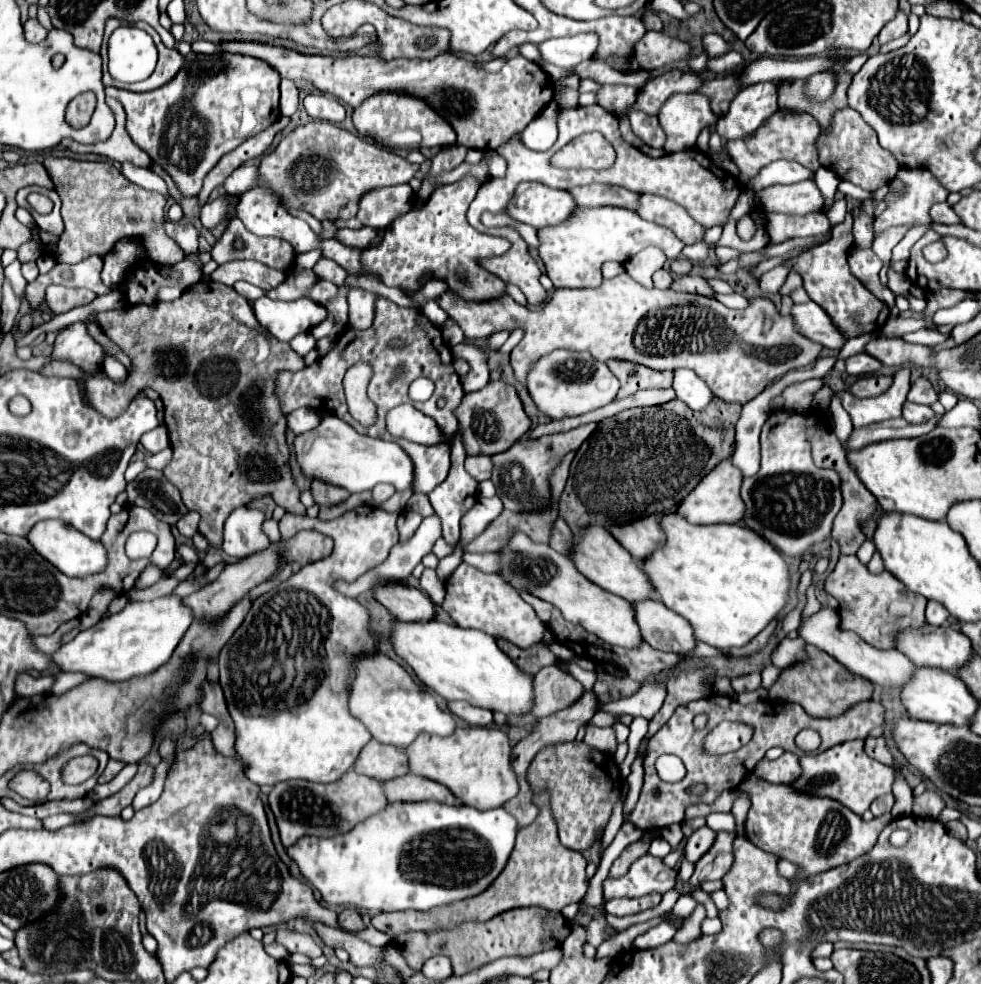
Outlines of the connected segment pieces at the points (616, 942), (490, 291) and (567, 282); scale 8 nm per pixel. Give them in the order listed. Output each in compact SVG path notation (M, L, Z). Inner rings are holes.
M660 916L649 920L648 922L639 923L630 926L629 928L620 931L615 937L604 941L597 949L595 958L600 959L603 957L617 957L625 951L630 951L632 948L632 942L637 935L645 933L650 928L657 926L665 916Z
M471 175L463 177L453 185L439 187L417 211L409 211L395 219L385 231L383 241L361 253L361 265L365 271L381 273L385 285L397 285L411 291L419 289L419 277L429 271L435 279L445 279L453 293L469 301L485 301L503 295L505 283L497 275L485 271L477 259L503 255L509 249L509 241L479 233L465 219L467 207L475 199L479 187L479 179Z
M577 205L573 213L557 227L537 229L539 237L539 257L549 271L549 279L555 289L587 289L601 285L601 265L605 261L625 263L649 245L659 247L669 259L677 259L685 247L673 231L641 219L635 211L625 207L581 207Z

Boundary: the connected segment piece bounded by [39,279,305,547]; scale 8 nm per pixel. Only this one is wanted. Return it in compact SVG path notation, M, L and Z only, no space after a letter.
M205 279L205 281L201 281L201 283L197 283L197 285L189 287L189 289L185 289L183 295L181 295L179 299L169 301L169 303L159 303L153 311L151 311L149 307L145 307L145 305L139 305L139 307L125 307L125 309L117 309L117 311L105 311L105 313L99 313L99 315L97 315L97 323L101 325L101 329L105 331L105 335L107 335L111 341L115 341L115 343L131 357L131 361L133 361L133 373L129 373L127 383L117 385L117 383L113 383L105 373L99 373L99 375L85 375L79 367L73 367L71 363L61 363L61 361L49 361L47 365L43 365L43 367L39 369L39 373L45 375L45 377L75 377L75 379L77 379L77 377L85 377L85 381L87 381L87 397L89 397L89 403L93 405L95 411L99 411L101 415L105 415L105 417L109 417L109 419L115 419L117 415L121 415L121 413L127 409L129 401L135 397L135 393L139 393L141 389L153 387L153 389L159 393L163 405L165 405L165 425L167 425L167 429L169 429L169 439L171 439L171 449L173 449L173 461L165 467L163 473L165 473L165 477L181 491L181 497L183 497L185 507L189 507L189 511L197 511L197 513L201 515L199 533L209 541L211 547L221 547L223 523L225 523L227 515L229 515L233 509L237 509L237 507L249 505L255 497L273 495L274 502L277 503L279 507L283 507L285 513L291 513L291 515L305 515L305 507L299 503L299 489L295 487L295 481L293 481L291 473L289 473L289 447L287 447L287 443L285 443L285 415L281 413L279 403L277 403L277 397L275 397L275 391L273 391L273 387L275 387L275 377L277 377L279 371L283 371L283 369L289 369L289 371L295 371L295 369L297 369L297 371L299 371L299 369L305 365L305 361L303 361L303 357L297 355L287 343L281 343L281 341L273 339L273 337L257 323L257 319L255 319L255 315L253 315L253 311L251 311L251 305L247 303L245 297L241 297L233 287L227 287L227 285L213 283L213 281Z

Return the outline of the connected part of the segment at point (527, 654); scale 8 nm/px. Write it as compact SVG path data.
M497 639L499 643L499 649L509 655L513 659L513 663L523 671L523 673L537 673L539 669L547 667L547 665L553 665L557 659L553 653L547 651L545 645L533 645L529 649L519 649L515 647L513 643L505 641L505 639Z

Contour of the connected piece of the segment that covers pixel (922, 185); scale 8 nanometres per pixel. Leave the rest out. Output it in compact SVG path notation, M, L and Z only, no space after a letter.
M901 169L897 179L905 183L905 195L887 195L887 209L875 219L875 229L907 223L929 227L929 199L947 199L949 191L927 169Z

